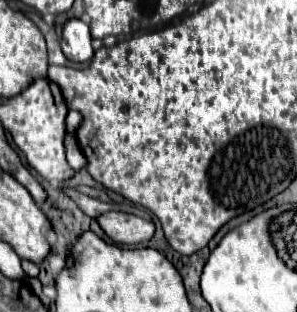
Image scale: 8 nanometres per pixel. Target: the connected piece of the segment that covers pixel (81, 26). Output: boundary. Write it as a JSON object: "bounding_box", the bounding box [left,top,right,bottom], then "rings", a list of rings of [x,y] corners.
{"bounding_box":[61,19,93,61],"rings":[[[69,19],[63,25],[63,35],[61,35],[61,49],[63,55],[69,61],[89,61],[93,57],[93,47],[91,47],[91,31],[89,25],[85,25],[81,19]]]}

